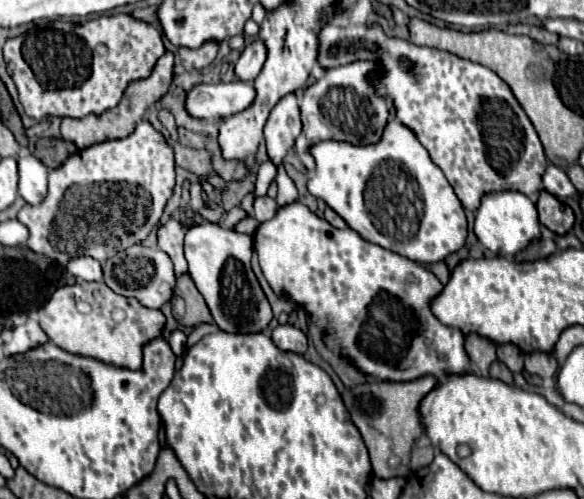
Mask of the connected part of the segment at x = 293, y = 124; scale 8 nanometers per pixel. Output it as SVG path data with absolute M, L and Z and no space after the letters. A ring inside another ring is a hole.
M291 92L277 102L265 124L267 154L273 164L277 166L281 164L281 160L293 148L299 134L301 134L301 110L297 96Z

